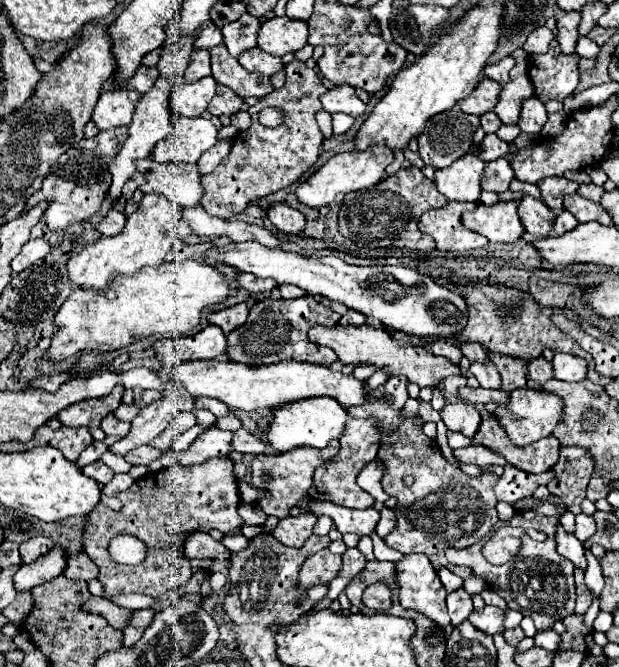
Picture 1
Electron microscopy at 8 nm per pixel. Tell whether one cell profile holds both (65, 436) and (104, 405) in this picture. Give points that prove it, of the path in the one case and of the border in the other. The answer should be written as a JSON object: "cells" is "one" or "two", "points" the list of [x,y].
{"cells":"two","points":[[62,425],[68,427],[84,426],[85,428],[88,428],[89,432],[92,434],[93,441]]}

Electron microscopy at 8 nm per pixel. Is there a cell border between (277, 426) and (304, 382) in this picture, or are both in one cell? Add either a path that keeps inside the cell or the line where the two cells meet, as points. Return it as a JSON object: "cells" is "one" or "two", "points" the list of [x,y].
{"cells":"two","points":[[270,408],[304,400],[308,397],[325,396],[332,397],[332,399],[339,401],[340,405],[347,408]]}

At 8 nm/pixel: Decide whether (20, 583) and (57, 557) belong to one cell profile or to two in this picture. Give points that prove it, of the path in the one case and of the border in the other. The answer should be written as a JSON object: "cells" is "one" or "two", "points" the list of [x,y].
{"cells":"one","points":[[38,574]]}

